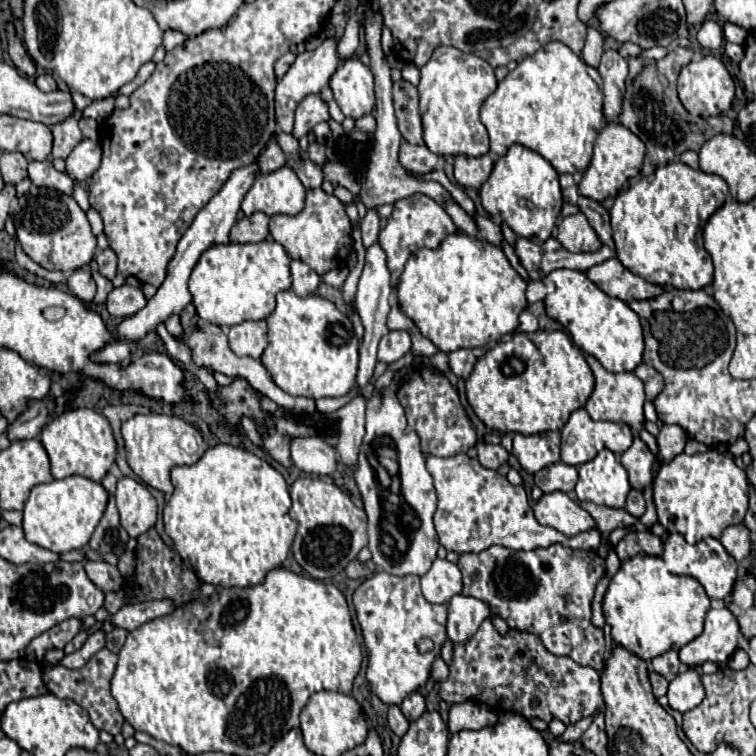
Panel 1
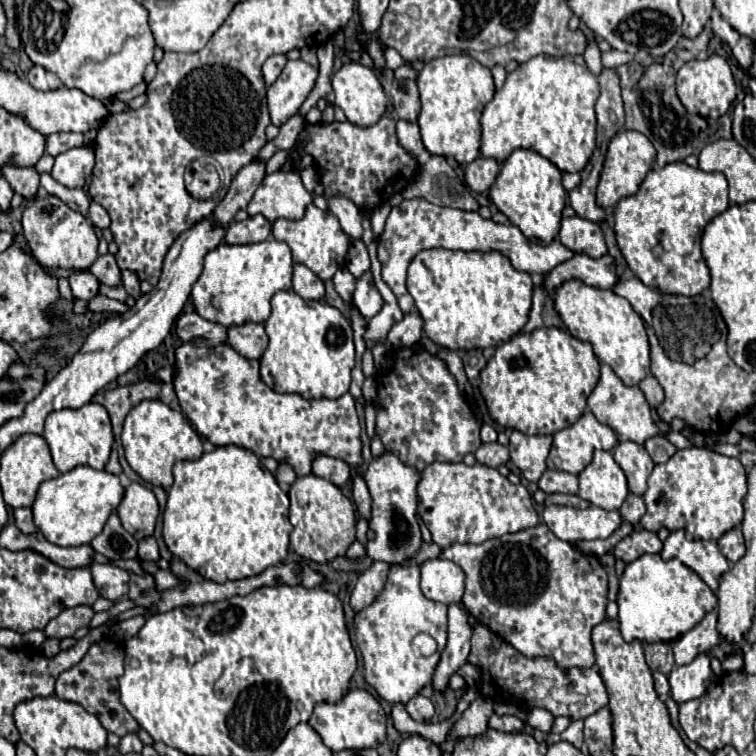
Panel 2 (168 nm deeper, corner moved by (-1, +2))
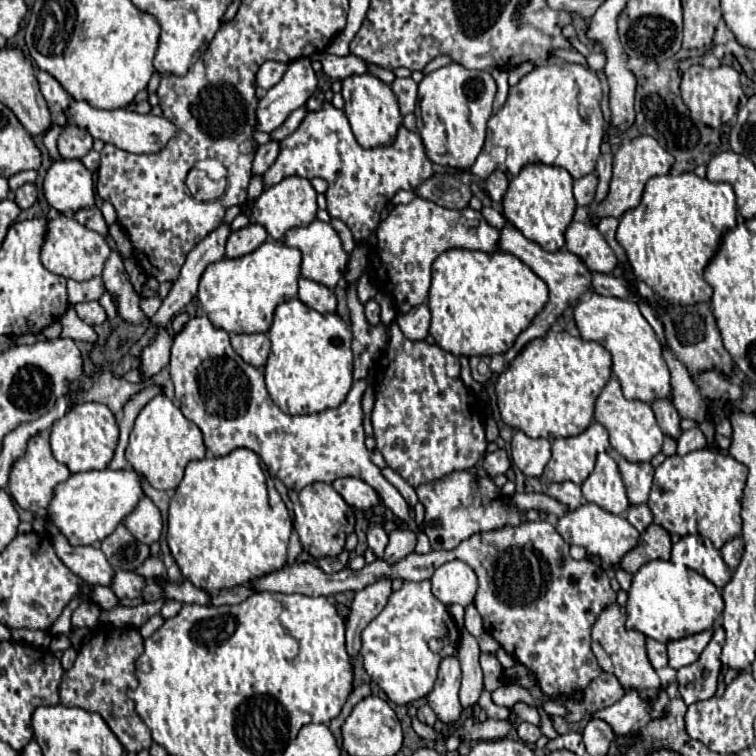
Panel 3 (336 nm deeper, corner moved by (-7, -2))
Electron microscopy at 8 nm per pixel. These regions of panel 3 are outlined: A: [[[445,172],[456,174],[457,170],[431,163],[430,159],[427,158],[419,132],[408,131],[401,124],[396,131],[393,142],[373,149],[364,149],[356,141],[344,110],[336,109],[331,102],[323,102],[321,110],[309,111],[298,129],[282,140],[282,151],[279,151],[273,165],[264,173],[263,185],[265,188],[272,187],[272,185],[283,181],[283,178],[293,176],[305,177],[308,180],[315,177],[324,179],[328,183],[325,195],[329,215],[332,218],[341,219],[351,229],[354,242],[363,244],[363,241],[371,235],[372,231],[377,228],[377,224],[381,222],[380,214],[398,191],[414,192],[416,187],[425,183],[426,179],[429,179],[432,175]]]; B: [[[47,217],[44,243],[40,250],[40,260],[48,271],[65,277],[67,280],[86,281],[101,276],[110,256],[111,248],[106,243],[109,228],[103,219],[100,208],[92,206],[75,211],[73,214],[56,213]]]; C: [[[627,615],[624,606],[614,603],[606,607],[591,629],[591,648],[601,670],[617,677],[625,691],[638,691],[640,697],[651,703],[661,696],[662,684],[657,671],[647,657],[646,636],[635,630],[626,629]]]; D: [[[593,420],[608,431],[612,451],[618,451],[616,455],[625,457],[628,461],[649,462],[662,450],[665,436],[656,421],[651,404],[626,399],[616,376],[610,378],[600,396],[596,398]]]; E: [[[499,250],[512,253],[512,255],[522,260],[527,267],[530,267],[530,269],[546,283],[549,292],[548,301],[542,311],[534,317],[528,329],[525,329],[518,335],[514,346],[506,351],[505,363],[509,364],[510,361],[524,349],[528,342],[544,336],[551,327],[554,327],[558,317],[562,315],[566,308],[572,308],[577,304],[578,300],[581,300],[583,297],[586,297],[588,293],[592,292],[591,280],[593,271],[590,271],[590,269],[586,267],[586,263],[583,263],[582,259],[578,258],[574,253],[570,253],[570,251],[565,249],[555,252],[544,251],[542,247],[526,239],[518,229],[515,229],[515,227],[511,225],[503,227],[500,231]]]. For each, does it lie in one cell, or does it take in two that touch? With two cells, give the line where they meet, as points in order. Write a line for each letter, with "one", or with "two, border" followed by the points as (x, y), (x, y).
A: one
B: two, border (73, 214), (84, 226), (97, 231), (105, 238)
C: one
D: one
E: one

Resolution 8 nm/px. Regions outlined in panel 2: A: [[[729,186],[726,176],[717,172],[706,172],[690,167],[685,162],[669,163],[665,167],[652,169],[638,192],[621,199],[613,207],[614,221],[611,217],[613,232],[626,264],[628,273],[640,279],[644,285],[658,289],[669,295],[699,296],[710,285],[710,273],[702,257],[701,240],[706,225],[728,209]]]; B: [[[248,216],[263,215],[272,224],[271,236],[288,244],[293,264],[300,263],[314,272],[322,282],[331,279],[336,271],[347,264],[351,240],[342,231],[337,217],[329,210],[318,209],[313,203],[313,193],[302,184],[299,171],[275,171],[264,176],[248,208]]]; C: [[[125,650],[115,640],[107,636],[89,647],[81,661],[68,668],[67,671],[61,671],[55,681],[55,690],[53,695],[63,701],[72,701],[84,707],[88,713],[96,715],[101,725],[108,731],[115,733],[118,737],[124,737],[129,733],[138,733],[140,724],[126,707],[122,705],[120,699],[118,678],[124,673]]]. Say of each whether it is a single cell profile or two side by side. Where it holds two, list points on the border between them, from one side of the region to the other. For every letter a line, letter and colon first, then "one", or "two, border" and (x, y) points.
A: one
B: two, border (312, 201), (299, 219), (280, 217), (271, 223)
C: one

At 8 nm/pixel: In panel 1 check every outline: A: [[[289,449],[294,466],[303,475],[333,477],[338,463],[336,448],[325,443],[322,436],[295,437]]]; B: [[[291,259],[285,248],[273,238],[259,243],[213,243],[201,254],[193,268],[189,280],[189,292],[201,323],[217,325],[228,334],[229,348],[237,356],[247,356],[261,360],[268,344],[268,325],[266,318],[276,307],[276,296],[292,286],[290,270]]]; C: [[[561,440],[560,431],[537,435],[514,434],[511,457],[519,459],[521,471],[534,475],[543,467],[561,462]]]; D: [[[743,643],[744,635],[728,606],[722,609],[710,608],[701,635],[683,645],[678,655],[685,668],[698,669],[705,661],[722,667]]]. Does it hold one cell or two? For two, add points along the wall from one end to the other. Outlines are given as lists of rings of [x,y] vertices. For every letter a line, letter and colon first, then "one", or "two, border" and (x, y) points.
A: one
B: two, border (265, 320), (263, 318), (243, 320), (232, 324), (226, 330)
C: one
D: one

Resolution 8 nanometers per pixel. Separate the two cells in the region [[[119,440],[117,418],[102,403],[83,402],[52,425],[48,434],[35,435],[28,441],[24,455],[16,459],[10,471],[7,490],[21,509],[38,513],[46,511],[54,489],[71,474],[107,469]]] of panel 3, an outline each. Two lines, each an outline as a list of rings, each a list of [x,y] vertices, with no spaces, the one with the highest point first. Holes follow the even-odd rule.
[[[83,402],[71,409],[52,425],[48,432],[52,453],[58,463],[66,465],[70,474],[107,469],[115,455],[119,440],[117,418],[102,403]]]
[[[35,435],[28,441],[27,449],[24,455],[16,459],[10,471],[7,490],[12,496],[15,504],[21,509],[38,513],[46,511],[54,489],[63,481],[67,481],[71,477],[70,470],[66,465],[58,463],[51,450],[48,435]]]

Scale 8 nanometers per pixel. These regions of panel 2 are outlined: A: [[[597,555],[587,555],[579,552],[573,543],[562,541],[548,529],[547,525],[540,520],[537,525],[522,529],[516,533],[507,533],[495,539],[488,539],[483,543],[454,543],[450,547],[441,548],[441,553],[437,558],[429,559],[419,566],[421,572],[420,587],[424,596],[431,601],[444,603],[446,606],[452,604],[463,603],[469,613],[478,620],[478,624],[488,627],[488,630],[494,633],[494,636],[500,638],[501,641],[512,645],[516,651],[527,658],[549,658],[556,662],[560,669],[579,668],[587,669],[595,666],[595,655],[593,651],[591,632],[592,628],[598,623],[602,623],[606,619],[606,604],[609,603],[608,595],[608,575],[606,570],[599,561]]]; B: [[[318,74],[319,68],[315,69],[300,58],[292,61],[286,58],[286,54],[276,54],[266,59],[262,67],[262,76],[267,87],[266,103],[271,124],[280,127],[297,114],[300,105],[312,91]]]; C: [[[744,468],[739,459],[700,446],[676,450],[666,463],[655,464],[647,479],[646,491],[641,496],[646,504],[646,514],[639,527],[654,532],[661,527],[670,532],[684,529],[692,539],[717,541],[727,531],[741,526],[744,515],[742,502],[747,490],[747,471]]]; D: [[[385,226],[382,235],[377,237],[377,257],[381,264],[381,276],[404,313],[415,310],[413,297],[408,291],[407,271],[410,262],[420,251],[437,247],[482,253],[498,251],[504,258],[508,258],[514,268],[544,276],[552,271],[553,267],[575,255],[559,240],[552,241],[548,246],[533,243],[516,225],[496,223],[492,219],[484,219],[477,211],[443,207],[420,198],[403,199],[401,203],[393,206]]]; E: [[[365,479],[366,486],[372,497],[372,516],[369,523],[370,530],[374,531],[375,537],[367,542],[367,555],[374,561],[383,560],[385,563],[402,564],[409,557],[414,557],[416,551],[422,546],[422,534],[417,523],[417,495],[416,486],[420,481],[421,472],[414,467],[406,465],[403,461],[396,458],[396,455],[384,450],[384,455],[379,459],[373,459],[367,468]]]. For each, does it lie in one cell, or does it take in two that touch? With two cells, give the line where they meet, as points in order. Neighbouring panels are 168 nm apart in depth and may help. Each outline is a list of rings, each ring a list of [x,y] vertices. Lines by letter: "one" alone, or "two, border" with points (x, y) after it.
A: two, border (438, 557), (451, 560), (462, 569), (465, 585), (460, 599), (461, 602)
B: two, border (289, 60), (279, 74), (267, 88)
C: one
D: one
E: one

